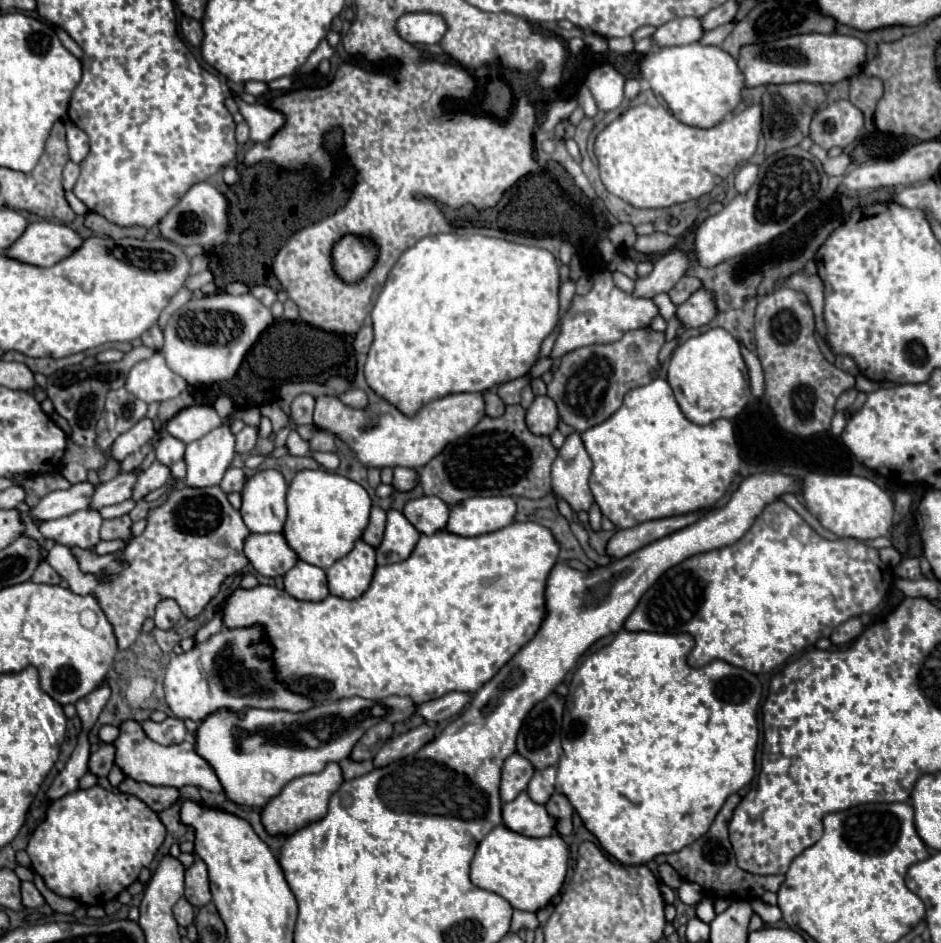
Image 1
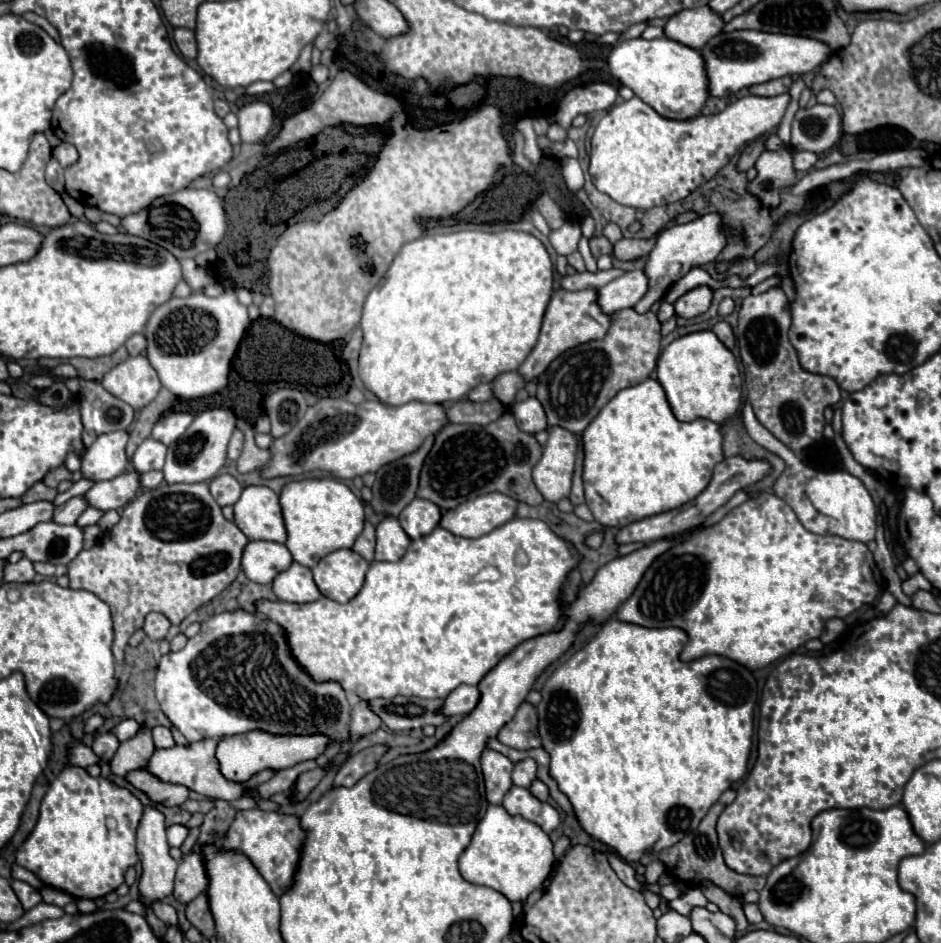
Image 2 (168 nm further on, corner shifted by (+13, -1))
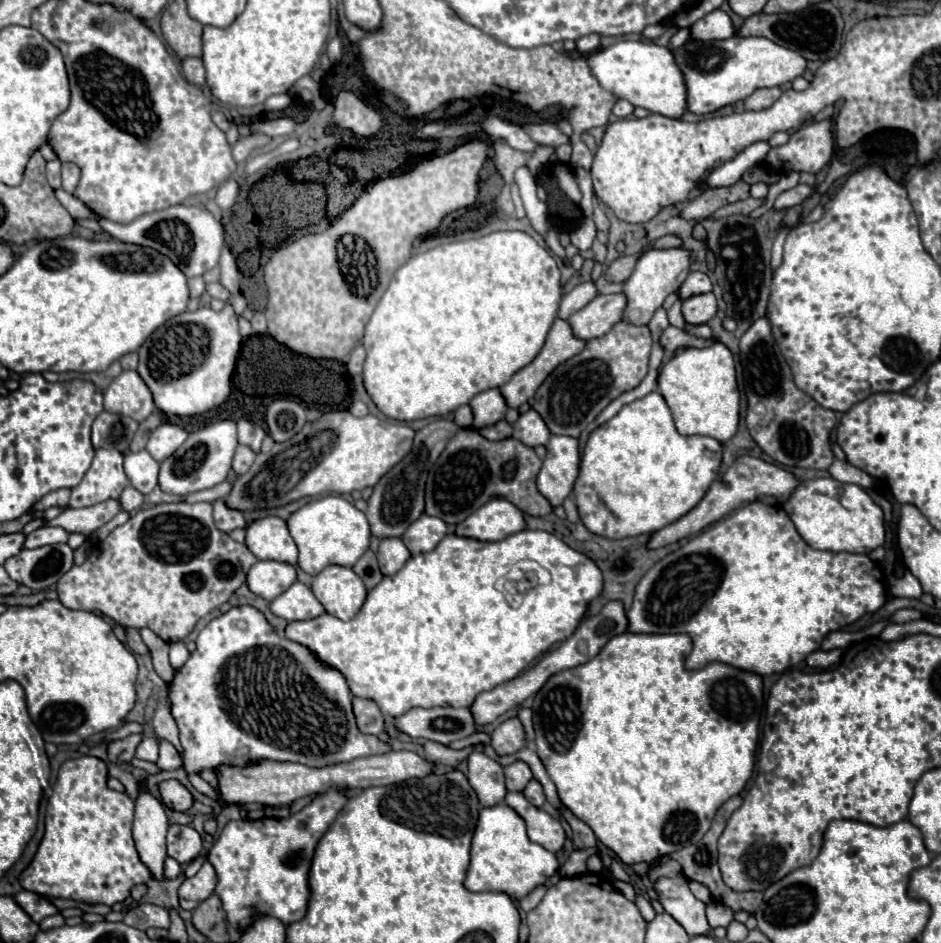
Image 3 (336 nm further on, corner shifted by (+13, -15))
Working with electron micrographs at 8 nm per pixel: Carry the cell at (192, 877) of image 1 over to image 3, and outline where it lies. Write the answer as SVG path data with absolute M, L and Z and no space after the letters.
M206 861L202 865L202 869L194 877L186 879L180 885L180 907L182 909L194 909L194 907L198 907L204 899L208 899L212 895L214 887L216 887L216 871Z

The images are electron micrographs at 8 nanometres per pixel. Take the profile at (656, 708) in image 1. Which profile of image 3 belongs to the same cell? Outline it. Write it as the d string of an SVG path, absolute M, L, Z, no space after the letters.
M622 633L612 637L602 651L584 665L554 673L546 685L534 695L532 711L534 711L534 731L536 731L536 749L542 759L550 779L554 781L562 803L582 819L596 837L612 849L626 865L634 865L640 861L652 861L656 857L680 851L692 843L698 843L718 811L718 807L730 797L738 795L754 769L754 753L758 745L758 729L760 717L764 711L764 695L762 695L762 677L744 669L736 669L726 663L710 663L698 671L686 671L682 667L684 655L692 649L692 639L688 635L640 635L640 633Z

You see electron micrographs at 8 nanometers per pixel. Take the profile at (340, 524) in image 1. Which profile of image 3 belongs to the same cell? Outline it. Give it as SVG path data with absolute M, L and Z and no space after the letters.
M326 495L304 505L290 515L288 529L298 545L298 565L310 575L318 575L326 565L352 567L370 547L370 525L366 515L340 495Z

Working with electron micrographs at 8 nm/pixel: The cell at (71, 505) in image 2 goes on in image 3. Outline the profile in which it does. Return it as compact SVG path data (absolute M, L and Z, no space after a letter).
M40 527L40 529L32 531L30 535L26 535L22 549L36 549L36 547L56 545L56 543L66 543L66 541L68 541L68 533L64 529L60 529L60 527Z

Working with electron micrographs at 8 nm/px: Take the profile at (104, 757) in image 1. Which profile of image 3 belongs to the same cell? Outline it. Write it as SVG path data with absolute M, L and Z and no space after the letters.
M128 735L126 739L118 739L118 741L112 741L108 745L108 759L110 761L132 761L134 753L136 753L136 747L138 743L142 741L142 735Z

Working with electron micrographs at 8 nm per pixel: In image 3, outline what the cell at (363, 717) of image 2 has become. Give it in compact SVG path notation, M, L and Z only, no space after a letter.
M354 697L354 715L362 733L380 735L384 731L384 715L372 699Z

